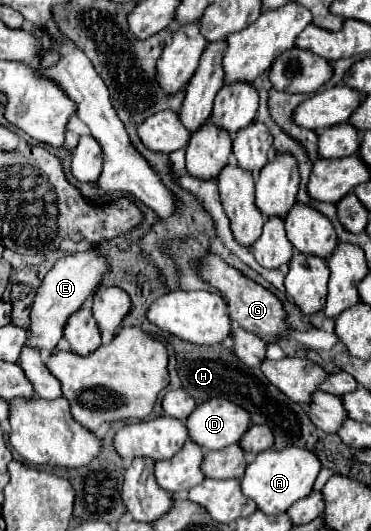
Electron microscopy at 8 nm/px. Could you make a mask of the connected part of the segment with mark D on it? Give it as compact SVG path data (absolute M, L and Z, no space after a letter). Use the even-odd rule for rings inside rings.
M210 399L200 403L186 421L190 441L208 451L238 443L248 425L250 417L246 411L226 399Z

